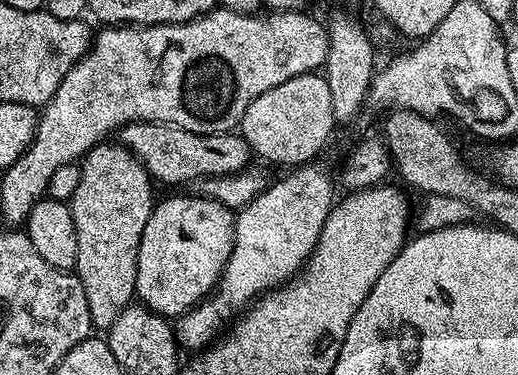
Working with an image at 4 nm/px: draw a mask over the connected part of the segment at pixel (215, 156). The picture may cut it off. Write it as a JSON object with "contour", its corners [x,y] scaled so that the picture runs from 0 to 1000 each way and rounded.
{"contour":[[[259,323],[255,333],[241,333],[236,344],[228,347],[226,365],[236,389],[284,451],[284,461],[293,477],[301,485],[317,483],[322,493],[353,493],[359,483],[375,488],[392,480],[394,472],[425,472],[427,467],[442,467],[444,461],[463,461],[465,453],[479,448],[488,429],[488,411],[485,395],[477,389],[477,376],[454,349],[444,355],[375,355],[373,349],[344,344],[340,333],[309,333],[297,323]]]}

